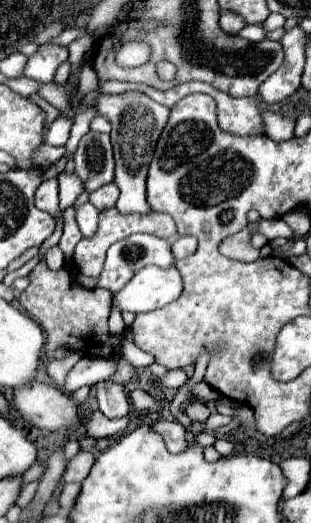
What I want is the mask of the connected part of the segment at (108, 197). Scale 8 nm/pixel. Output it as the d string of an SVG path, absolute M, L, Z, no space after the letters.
M109 183L109 185L103 185L103 187L97 191L97 195L89 195L89 201L91 201L99 211L105 211L105 209L109 209L109 207L115 205L117 193L119 193L117 185L115 185L115 183Z

